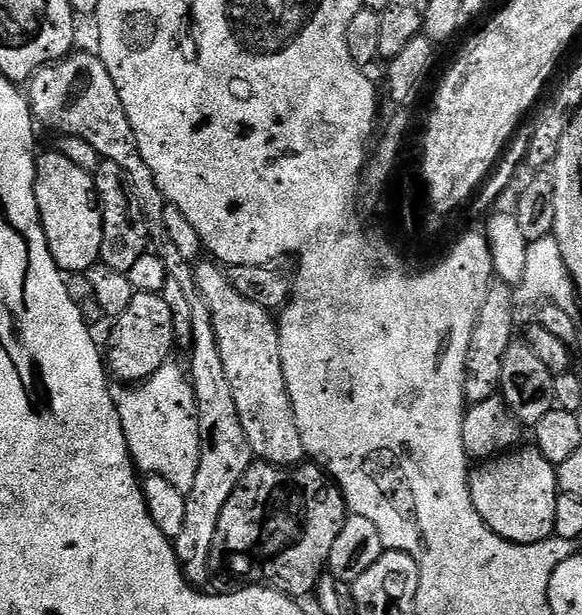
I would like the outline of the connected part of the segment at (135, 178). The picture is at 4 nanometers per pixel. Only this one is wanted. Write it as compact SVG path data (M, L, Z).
M80 51L49 63L47 67L41 67L28 81L28 102L35 120L41 126L43 123L46 127L55 127L59 136L75 135L88 141L88 145L92 145L92 149L96 149L98 156L105 162L115 163L124 169L130 189L146 218L153 254L161 257L167 276L175 279L188 296L188 306L192 308L194 338L194 345L188 351L188 374L190 384L194 387L202 448L192 489L186 492L184 526L180 537L173 539L172 546L183 577L192 585L202 585L212 574L210 554L212 541L216 537L216 525L220 525L220 513L224 513L228 497L232 497L240 477L244 477L255 458L250 452L248 437L244 437L244 425L240 425L232 389L228 389L228 377L224 374L224 361L220 359L213 315L198 291L194 276L195 264L180 254L168 233L168 225L164 225L164 209L168 204L156 185L156 177L152 177L152 169L148 169L144 157L140 157L140 145L136 145L136 133L132 133L132 121L128 121L128 113L124 113L120 93L116 93L116 81L112 81L108 69L104 69L97 54L90 52L89 55L86 51Z

